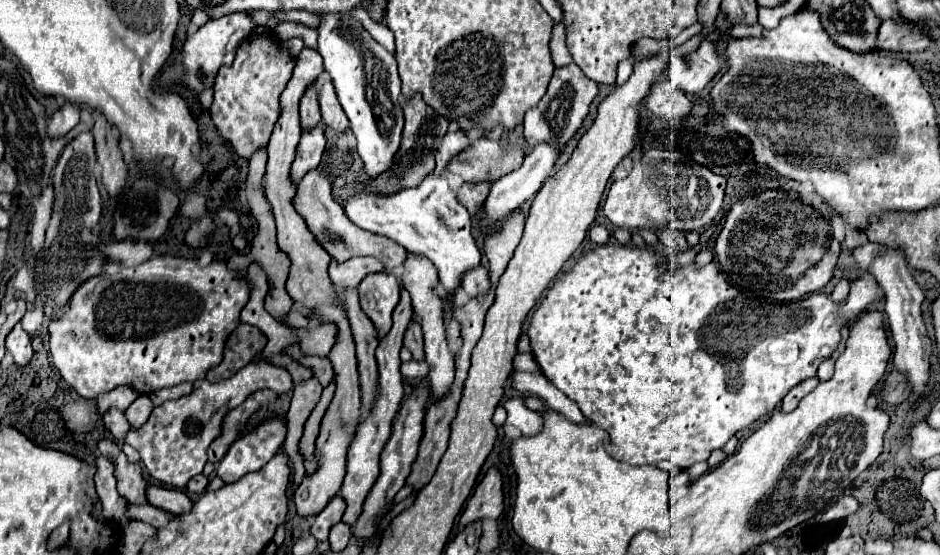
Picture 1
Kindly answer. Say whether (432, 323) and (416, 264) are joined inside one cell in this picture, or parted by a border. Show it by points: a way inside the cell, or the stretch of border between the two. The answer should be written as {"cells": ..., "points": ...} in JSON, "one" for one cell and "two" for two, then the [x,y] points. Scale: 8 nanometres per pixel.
{"cells":"one","points":[[429,320]]}

